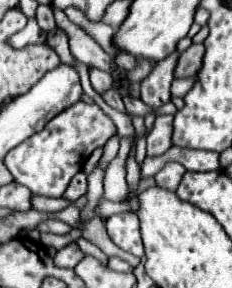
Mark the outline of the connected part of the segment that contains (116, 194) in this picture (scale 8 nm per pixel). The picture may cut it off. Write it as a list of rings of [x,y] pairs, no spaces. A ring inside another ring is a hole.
[[[126,137],[121,138],[116,157],[109,164],[104,177],[104,197],[114,202],[124,202],[128,192],[126,182],[126,159],[131,143]]]

